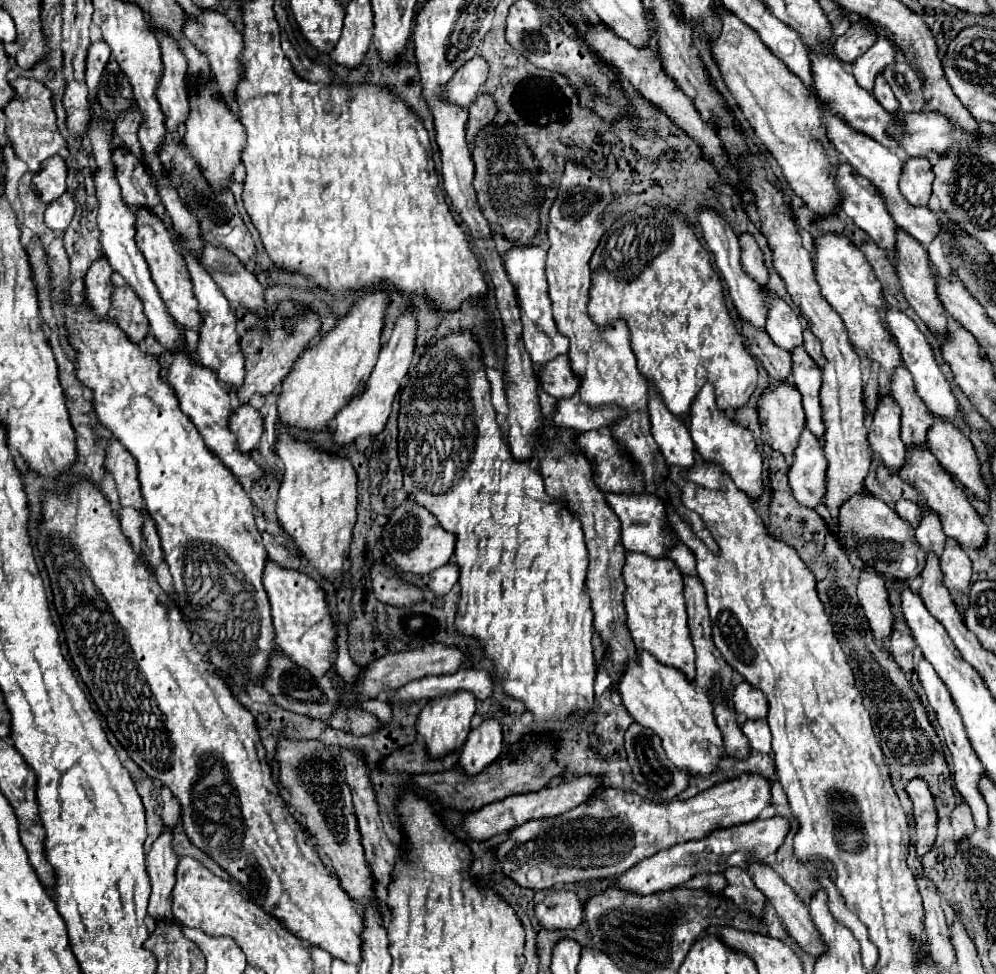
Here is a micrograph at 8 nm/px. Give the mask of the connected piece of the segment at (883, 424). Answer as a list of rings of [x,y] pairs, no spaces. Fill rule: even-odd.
[[[884,394],[878,400],[878,408],[868,430],[868,442],[880,460],[892,472],[898,472],[904,464],[906,446],[900,440],[900,408],[890,394]]]

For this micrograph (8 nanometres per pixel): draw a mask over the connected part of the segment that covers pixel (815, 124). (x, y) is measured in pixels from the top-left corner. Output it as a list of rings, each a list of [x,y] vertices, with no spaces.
[[[716,6],[722,32],[708,40],[712,58],[718,64],[730,94],[736,98],[740,110],[750,122],[756,136],[780,164],[790,188],[818,214],[828,214],[838,206],[838,192],[834,188],[834,174],[838,156],[828,156],[826,130],[820,122],[816,96],[762,44],[758,34],[738,20],[736,14],[724,6]]]

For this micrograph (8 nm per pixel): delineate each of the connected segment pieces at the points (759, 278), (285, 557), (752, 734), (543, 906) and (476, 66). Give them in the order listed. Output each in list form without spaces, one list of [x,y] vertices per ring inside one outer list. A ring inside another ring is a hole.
[[[740,234],[740,250],[742,250],[742,256],[740,256],[742,270],[748,276],[752,276],[758,284],[766,284],[768,282],[768,270],[764,266],[762,252],[760,252],[752,234]]]
[[[262,532],[262,542],[264,542],[264,546],[266,546],[268,558],[270,558],[272,562],[276,562],[278,566],[288,568],[288,570],[300,566],[300,558],[298,558],[294,552],[286,550],[284,546],[280,546],[268,532]]]
[[[746,720],[742,724],[742,732],[748,738],[752,750],[758,752],[770,752],[770,728],[766,720]]]
[[[554,890],[536,906],[538,924],[544,930],[574,930],[582,924],[582,904],[576,890]]]
[[[474,56],[470,62],[466,62],[454,78],[442,88],[442,96],[450,100],[450,104],[456,106],[468,106],[476,100],[480,86],[484,84],[488,76],[486,62],[480,56]]]

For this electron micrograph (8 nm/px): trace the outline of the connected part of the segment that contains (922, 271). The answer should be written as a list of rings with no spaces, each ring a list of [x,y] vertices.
[[[900,228],[896,230],[896,264],[894,264],[894,270],[896,270],[896,276],[900,280],[900,286],[902,286],[902,292],[908,300],[908,304],[914,308],[914,312],[926,322],[926,326],[936,332],[936,334],[944,334],[946,332],[946,312],[936,296],[936,288],[934,288],[934,272],[930,270],[930,264],[928,264],[928,254],[924,252],[922,244],[918,240],[914,240],[914,236],[910,236],[908,232],[902,232]]]

